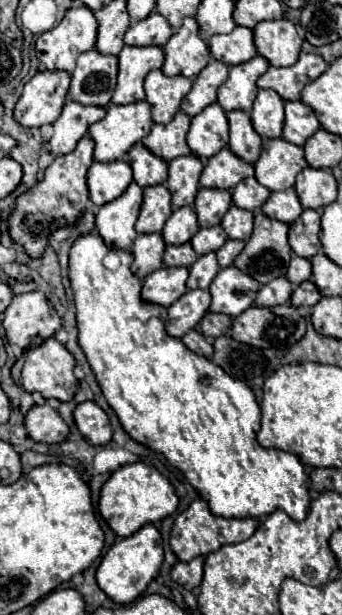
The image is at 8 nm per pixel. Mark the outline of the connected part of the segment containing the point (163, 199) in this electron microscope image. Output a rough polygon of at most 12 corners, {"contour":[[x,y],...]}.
{"contour":[[163,184],[145,188],[137,234],[159,234],[171,216]]}

